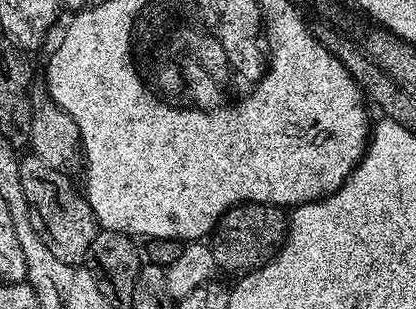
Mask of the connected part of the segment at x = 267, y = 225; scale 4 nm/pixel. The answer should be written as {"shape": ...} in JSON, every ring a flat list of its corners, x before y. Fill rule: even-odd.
{"shape":[[239,203,231,207,227,213,216,222,216,228,210,236,210,246,214,253,214,261,221,272,224,271,231,277,248,275,251,271,257,271,259,267,265,267,272,259,276,258,277,251,284,245,288,237,289,216,279,207,271,207,269,203]]}

